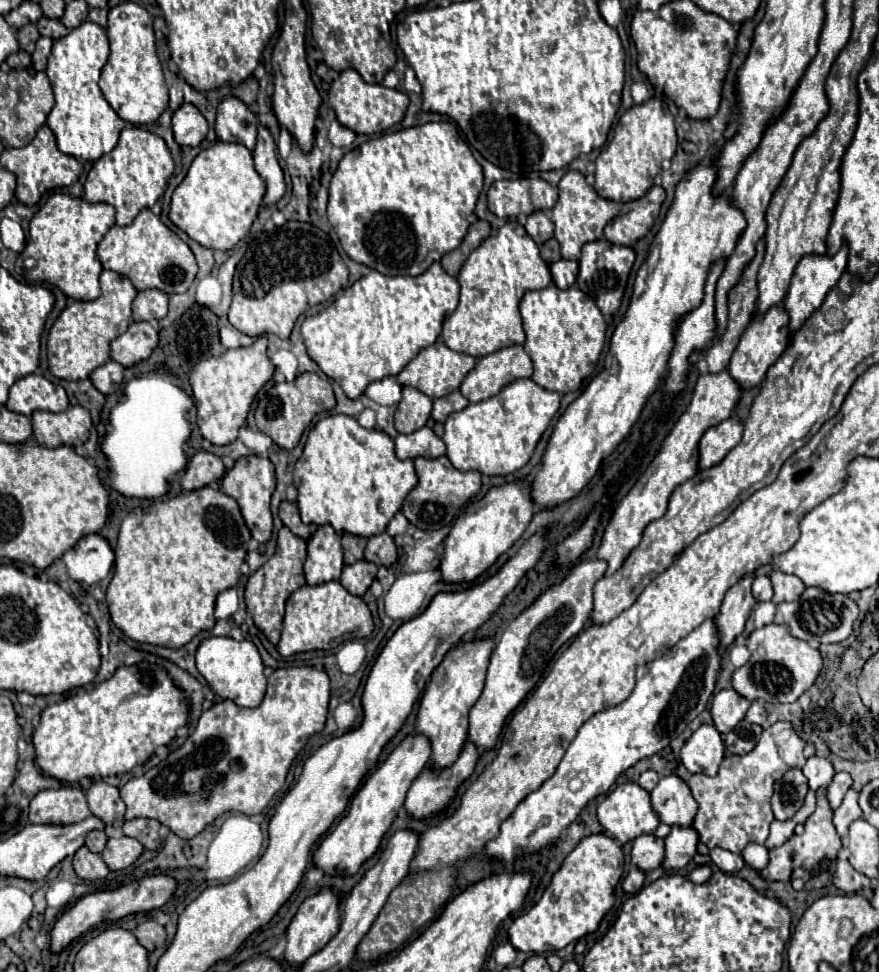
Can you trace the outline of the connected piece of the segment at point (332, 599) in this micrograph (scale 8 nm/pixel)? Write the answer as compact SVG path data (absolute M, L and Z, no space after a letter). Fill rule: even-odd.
M339 581L323 583L319 587L303 585L287 601L287 611L277 651L283 657L303 651L327 651L341 645L343 641L369 637L373 633L373 627L375 627L373 617L365 601L361 597L351 595Z

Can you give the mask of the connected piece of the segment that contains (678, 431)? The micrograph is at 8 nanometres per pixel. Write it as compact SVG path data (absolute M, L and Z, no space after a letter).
M721 371L715 375L707 373L707 375L699 377L689 407L677 419L671 433L665 437L657 457L651 461L651 465L645 469L645 473L637 479L633 489L617 503L617 507L609 519L609 525L605 527L601 547L597 551L597 559L607 561L605 575L613 575L623 565L623 561L629 557L629 553L641 543L645 527L651 521L665 515L669 497L675 491L675 487L679 487L681 483L685 483L687 479L691 479L697 473L697 459L699 459L697 445L699 445L701 435L705 433L705 429L719 425L721 421L731 417L731 411L735 407L739 393L741 393L739 385L729 377L727 371Z

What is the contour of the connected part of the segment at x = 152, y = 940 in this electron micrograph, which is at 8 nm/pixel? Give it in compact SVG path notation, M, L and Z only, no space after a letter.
M145 921L141 923L133 935L137 937L137 941L147 949L147 951L153 951L155 947L161 947L165 945L167 941L167 935L165 935L165 929L157 923L157 921Z

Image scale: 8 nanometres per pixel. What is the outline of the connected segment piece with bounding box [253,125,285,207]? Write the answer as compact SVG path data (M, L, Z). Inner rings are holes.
M259 125L257 147L253 151L253 159L255 159L257 173L267 183L267 193L263 197L261 207L275 205L285 195L285 177L283 177L283 169L277 161L277 145L275 145L269 129L263 125Z

